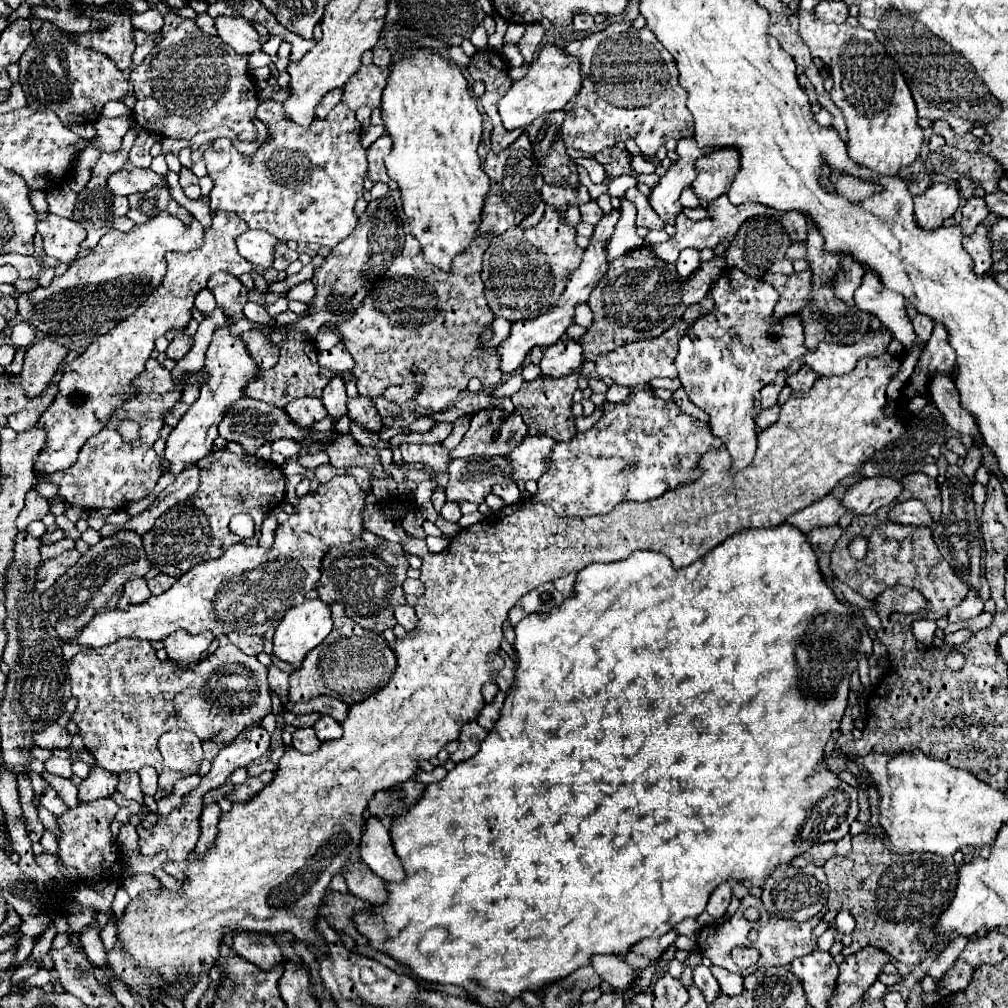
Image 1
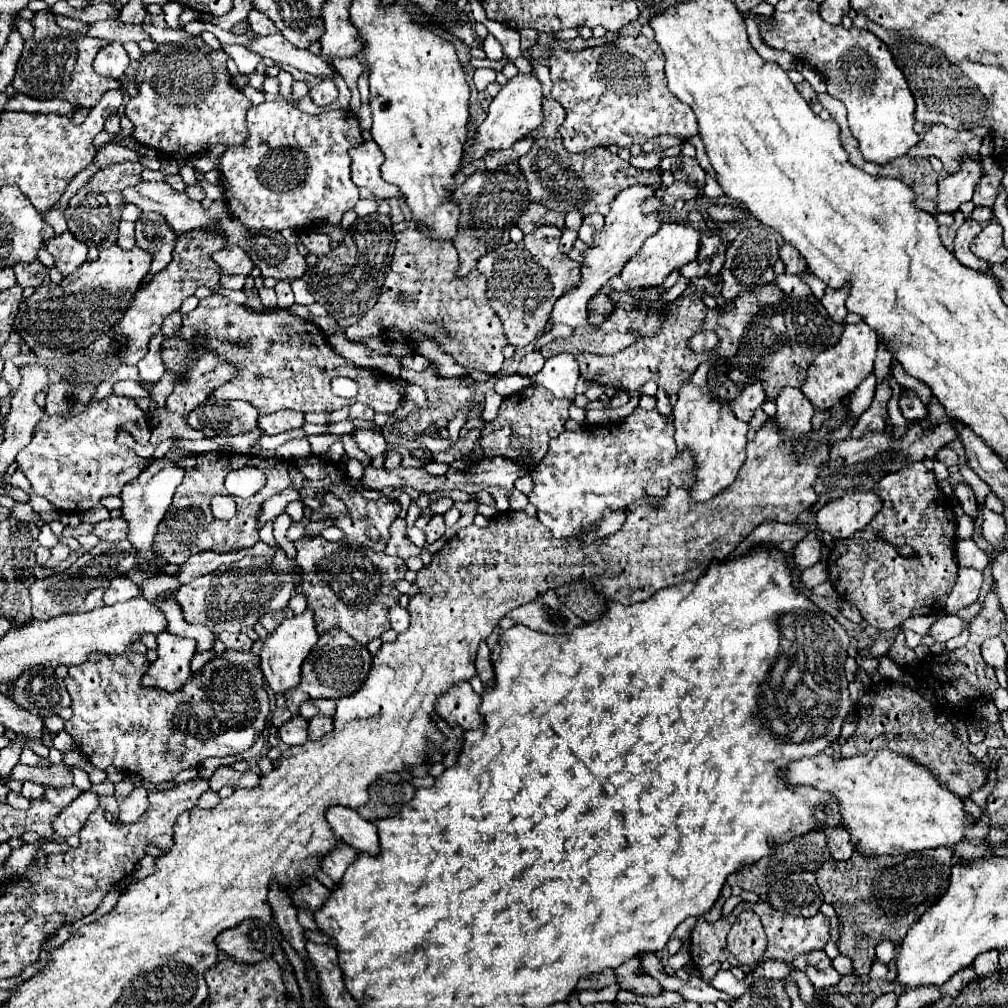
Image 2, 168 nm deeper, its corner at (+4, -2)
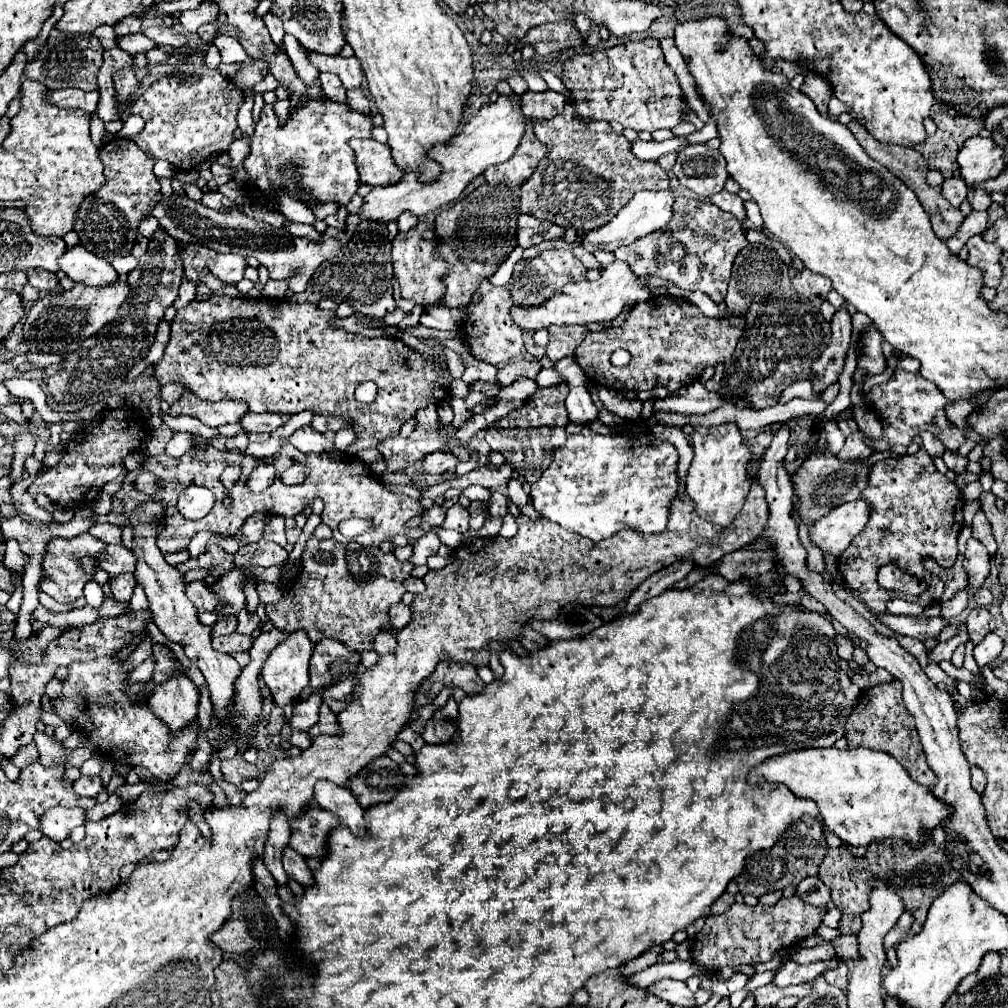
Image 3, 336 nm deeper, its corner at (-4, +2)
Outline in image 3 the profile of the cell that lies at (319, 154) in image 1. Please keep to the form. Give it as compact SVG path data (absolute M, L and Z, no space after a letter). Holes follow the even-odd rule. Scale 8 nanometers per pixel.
M316 100L316 104L300 108L300 112L292 112L286 126L278 126L272 104L266 104L256 122L252 152L244 162L250 186L256 186L268 196L276 196L274 188L290 196L298 196L300 190L306 190L316 200L332 200L344 206L358 190L358 172L348 140L370 138L372 128L370 114L360 114L346 104L330 100ZM288 182L292 182L292 186L288 186Z

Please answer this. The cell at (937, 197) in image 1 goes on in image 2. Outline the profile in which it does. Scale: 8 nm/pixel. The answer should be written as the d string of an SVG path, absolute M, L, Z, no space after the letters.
M964 160L960 172L938 182L938 212L954 214L958 206L966 200L972 200L974 186L982 176L982 168L978 160Z

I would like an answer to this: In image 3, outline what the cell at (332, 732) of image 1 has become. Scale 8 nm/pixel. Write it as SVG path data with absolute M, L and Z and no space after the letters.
M320 706L320 720L308 730L308 738L316 738L320 734L328 734L328 736L340 736L340 724L338 724L338 716L326 706Z

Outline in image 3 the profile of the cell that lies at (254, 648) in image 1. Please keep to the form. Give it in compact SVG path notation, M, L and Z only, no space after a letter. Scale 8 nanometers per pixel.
M238 632L212 640L212 648L216 648L218 652L224 652L224 654L246 652L250 648L250 644L252 644L250 636L244 636L244 634L238 634Z

